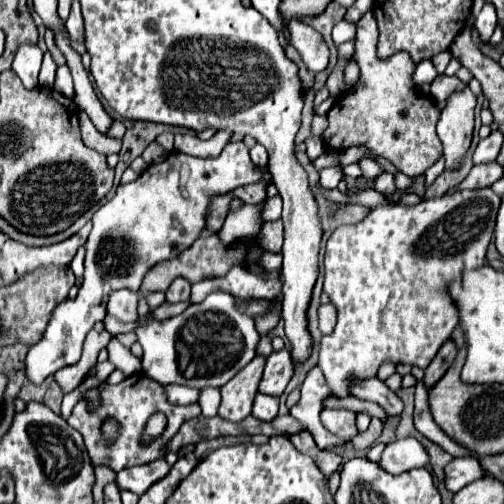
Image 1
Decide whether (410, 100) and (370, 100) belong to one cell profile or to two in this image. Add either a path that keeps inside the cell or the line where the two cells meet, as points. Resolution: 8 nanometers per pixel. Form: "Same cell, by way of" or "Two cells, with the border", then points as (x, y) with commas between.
Same cell, by way of (390, 109)

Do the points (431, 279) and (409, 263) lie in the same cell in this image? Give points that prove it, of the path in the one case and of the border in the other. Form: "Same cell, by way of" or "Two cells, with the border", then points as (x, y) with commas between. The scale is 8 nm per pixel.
Same cell, by way of (419, 275)

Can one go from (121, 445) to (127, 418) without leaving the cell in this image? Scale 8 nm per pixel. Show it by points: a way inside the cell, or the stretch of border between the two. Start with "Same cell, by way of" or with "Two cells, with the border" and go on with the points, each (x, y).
Same cell, by way of (126, 432)

